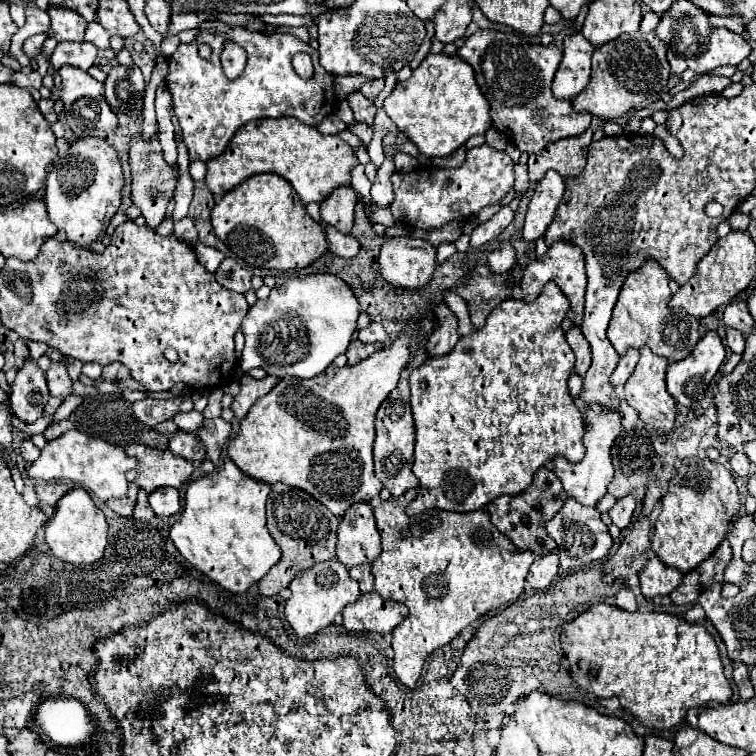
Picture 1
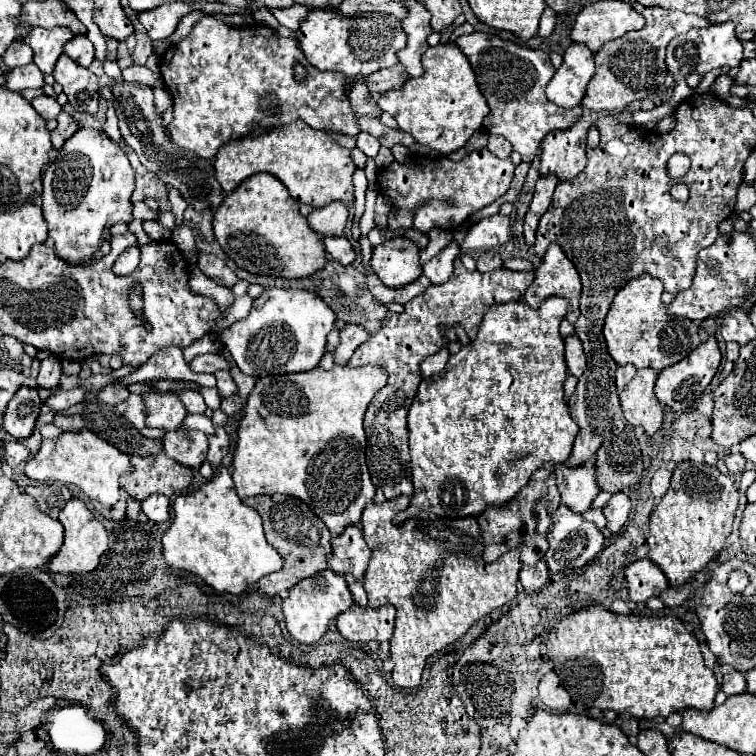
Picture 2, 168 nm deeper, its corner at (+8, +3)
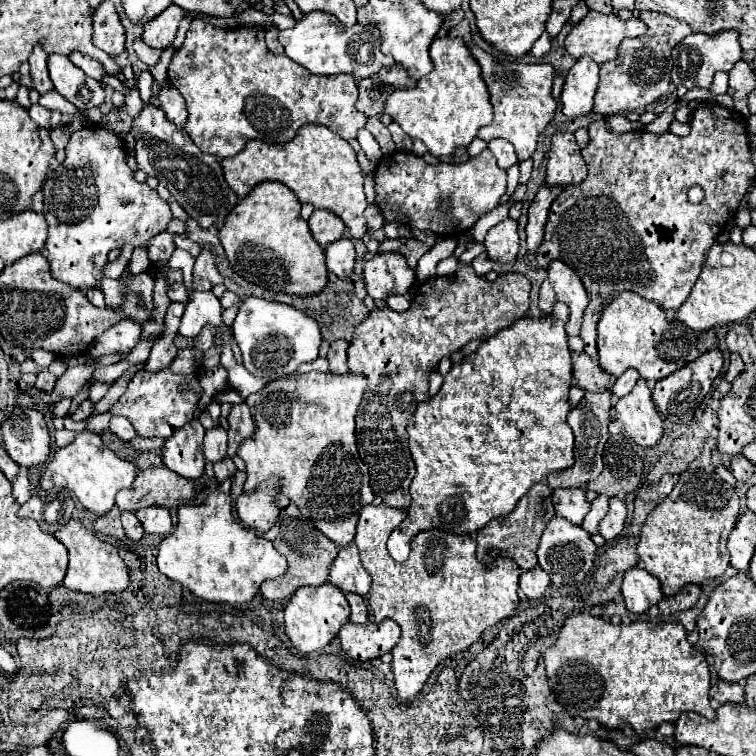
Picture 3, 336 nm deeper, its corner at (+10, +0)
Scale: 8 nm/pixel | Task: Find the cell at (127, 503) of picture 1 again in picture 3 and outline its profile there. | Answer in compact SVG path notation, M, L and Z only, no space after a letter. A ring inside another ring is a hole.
M114 506L108 514L100 516L94 522L94 530L102 536L114 536L114 538L124 538L124 528L120 524L120 510Z

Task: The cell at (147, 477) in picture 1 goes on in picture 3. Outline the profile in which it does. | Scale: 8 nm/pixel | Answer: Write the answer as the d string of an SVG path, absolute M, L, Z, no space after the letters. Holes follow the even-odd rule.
M166 466L142 470L136 476L136 484L130 490L120 490L116 494L116 506L120 510L138 512L146 506L172 508L180 502L194 500L194 484L176 476L176 472Z

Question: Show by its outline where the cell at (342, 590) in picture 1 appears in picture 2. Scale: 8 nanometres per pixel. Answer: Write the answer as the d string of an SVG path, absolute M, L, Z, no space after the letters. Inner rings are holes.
M324 569L322 573L316 573L314 577L306 577L306 579L298 581L288 591L288 597L282 601L282 613L284 613L286 629L300 643L320 641L320 637L328 629L328 623L332 619L336 619L342 611L350 609L352 603L354 603L354 599L350 597L350 591L348 591L344 577L330 571L330 569Z

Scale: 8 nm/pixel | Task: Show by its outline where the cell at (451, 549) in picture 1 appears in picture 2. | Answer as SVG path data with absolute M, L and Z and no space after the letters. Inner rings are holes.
M400 495L392 501L384 501L382 505L376 505L376 503L370 503L366 505L364 513L362 513L362 531L364 531L364 539L366 543L370 545L372 549L372 559L368 563L368 569L366 569L366 575L364 575L364 589L368 596L368 605L372 608L378 608L380 605L394 605L396 607L396 629L394 629L394 635L390 639L390 659L394 661L394 669L392 669L392 679L398 687L404 687L404 689L414 689L418 683L420 683L420 677L422 677L422 669L426 665L426 659L434 653L434 651L440 651L442 647L446 645L452 645L458 639L460 639L470 628L470 625L478 619L484 617L484 613L488 615L490 611L494 609L500 609L502 605L508 605L514 597L516 597L516 583L518 583L518 571L520 571L520 551L518 549L512 549L508 553L504 553L498 561L494 563L486 563L482 559L482 549L484 549L484 541L482 541L482 533L480 533L480 527L478 527L478 521L476 517L464 517L464 519L444 519L444 517L436 517L436 515L430 515L430 513L422 513L418 517L412 517L408 521L404 521L402 525L394 525L392 517L400 511L404 511L410 503L410 497Z

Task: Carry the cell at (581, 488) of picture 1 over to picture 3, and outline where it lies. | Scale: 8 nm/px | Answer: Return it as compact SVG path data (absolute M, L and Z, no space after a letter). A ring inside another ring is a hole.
M562 488L552 494L552 504L558 516L566 518L572 524L582 524L584 516L590 510L590 502L582 488Z

